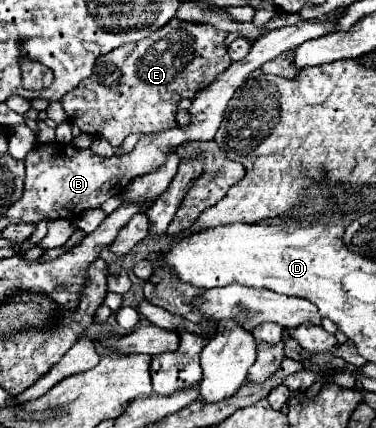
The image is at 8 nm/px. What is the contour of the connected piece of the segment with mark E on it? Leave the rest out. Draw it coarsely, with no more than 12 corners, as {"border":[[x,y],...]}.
{"border":[[173,19],[97,59],[61,99],[119,147],[173,129],[231,57],[227,33]]}

